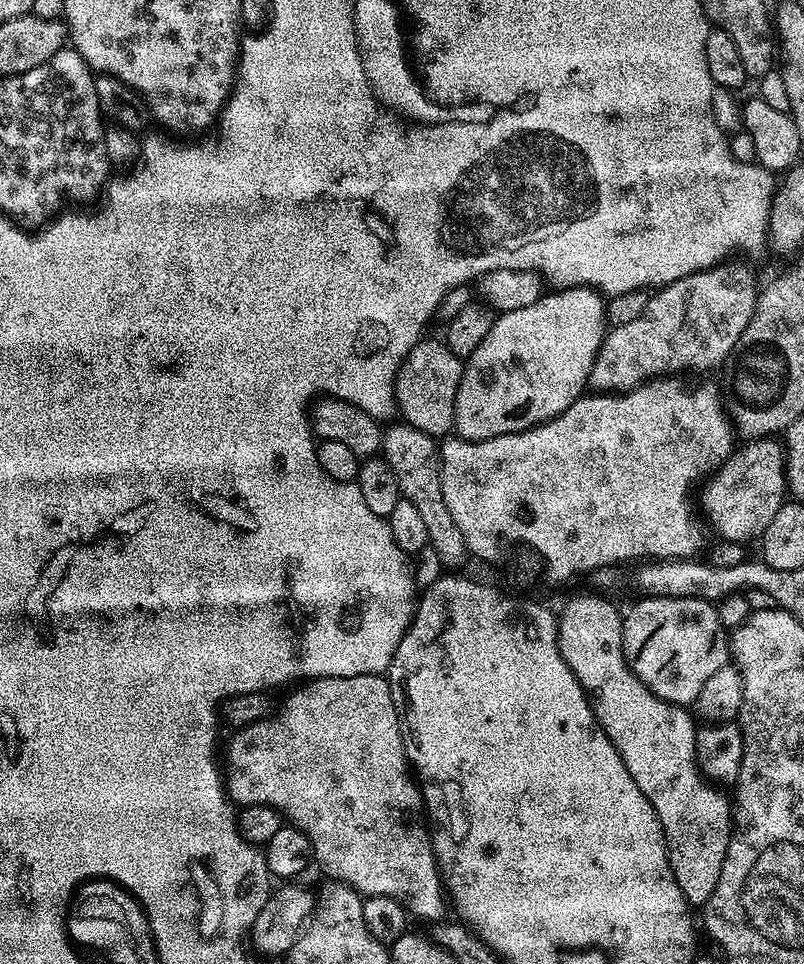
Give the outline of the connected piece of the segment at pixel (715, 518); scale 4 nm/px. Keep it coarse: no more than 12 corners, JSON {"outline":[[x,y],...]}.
{"outline":[[748,440],[703,481],[719,539],[755,541],[786,503],[785,451]]}

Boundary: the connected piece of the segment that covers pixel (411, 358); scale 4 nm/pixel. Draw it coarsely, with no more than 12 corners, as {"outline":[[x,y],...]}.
{"outline":[[443,339],[413,344],[396,375],[403,423],[444,438],[464,365]]}

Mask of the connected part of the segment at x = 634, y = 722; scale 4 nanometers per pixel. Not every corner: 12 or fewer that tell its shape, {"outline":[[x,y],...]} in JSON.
{"outline":[[600,596],[558,612],[562,658],[658,814],[689,905],[718,886],[734,808],[698,724],[624,660]]}

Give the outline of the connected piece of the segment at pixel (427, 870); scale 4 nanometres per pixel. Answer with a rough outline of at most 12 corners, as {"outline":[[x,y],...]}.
{"outline":[[383,675],[231,733],[226,795],[325,877],[445,919]]}

